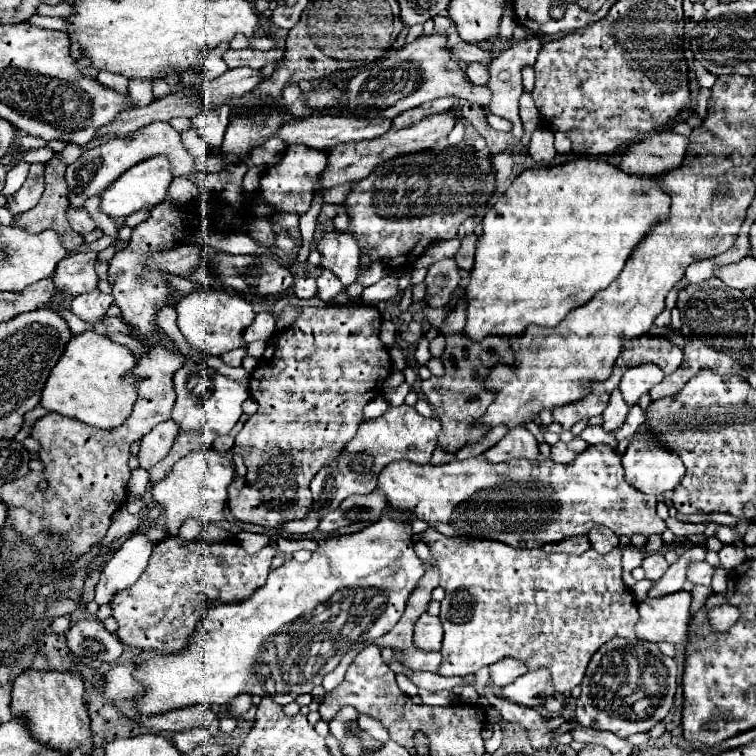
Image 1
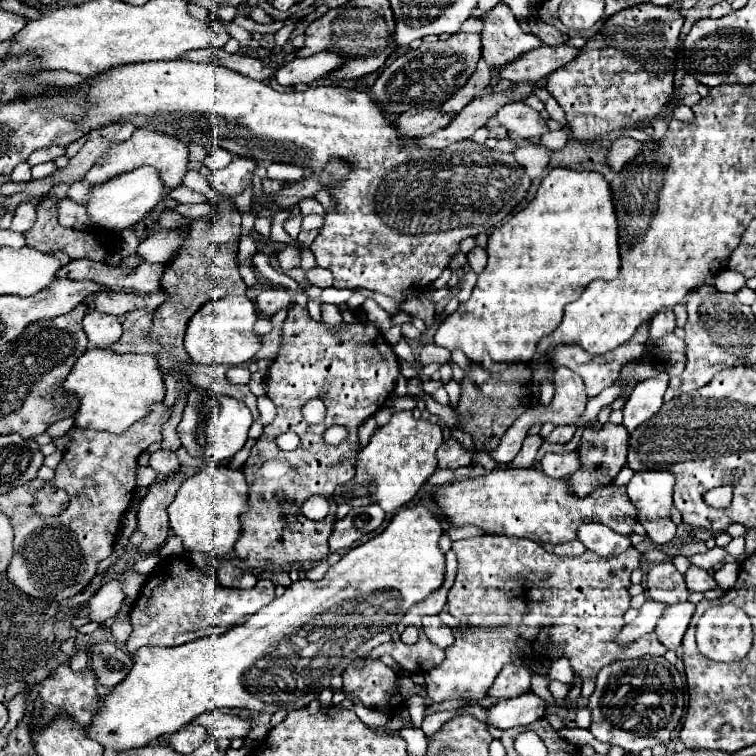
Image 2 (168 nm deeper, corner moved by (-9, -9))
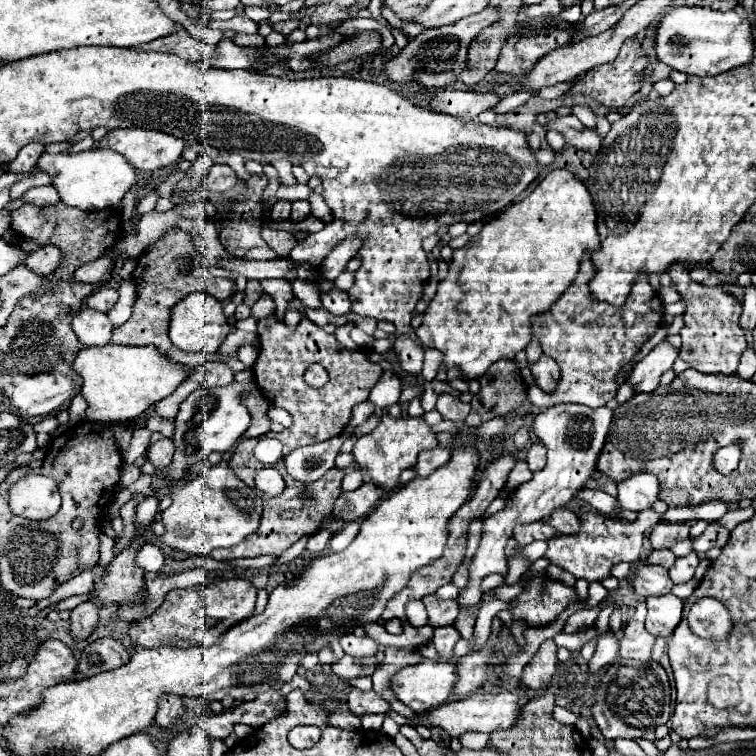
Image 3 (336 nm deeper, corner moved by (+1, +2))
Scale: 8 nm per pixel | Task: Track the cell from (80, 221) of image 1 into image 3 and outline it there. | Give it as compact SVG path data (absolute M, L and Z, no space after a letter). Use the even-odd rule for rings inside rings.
M41 186L41 188L31 188L27 190L23 196L21 196L23 202L31 202L31 204L37 204L37 206L53 206L59 200L59 194L55 190L55 186Z

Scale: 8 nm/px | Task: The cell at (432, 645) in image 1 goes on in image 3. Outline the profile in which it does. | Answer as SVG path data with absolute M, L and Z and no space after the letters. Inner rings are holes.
M433 594L431 596L425 596L423 598L423 604L427 608L427 614L429 614L429 626L433 628L439 628L439 626L449 626L455 622L457 614L459 614L459 604L455 600L445 600L445 602L439 602Z

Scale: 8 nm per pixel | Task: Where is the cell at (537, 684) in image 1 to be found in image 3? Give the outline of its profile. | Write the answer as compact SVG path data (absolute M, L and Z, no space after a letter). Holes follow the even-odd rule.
M501 690L497 694L473 694L473 696L443 704L441 708L419 712L417 720L427 720L431 726L443 728L449 736L461 736L467 730L491 734L495 730L511 728L517 722L517 716L519 716L517 700L519 700L519 696L517 696L515 690Z

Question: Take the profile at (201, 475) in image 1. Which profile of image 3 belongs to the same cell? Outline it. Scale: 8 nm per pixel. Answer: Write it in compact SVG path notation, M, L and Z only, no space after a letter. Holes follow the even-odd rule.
M225 460L195 476L193 480L171 486L169 496L173 504L161 514L161 522L165 524L161 542L187 554L209 556L215 548L229 548L239 544L245 536L259 528L263 510L261 496L255 490L251 494L251 490L235 476L233 468Z

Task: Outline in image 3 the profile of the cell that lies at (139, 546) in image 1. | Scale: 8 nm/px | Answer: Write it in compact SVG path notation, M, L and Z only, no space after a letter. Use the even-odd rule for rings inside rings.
M87 600L79 604L77 608L71 610L69 630L79 634L81 638L89 638L93 634L93 628L97 626L97 612L99 612L99 604L95 600Z

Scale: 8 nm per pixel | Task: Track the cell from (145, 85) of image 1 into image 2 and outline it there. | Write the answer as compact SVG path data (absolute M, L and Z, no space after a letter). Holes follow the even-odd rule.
M137 129L125 143L121 145L113 145L111 151L103 153L95 165L89 169L89 173L85 175L85 181L89 185L101 185L105 181L109 181L111 177L115 177L117 173L125 173L125 171L133 171L141 165L151 165L159 171L159 177L163 179L163 183L173 189L179 187L183 181L183 175L187 173L187 163L189 163L189 151L187 145L175 137L169 135L159 135L155 131L147 131L147 129Z

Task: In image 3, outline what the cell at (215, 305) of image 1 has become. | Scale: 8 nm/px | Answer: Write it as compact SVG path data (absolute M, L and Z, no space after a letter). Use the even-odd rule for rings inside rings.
M193 292L173 308L169 338L171 338L173 346L183 352L213 354L219 350L219 346L223 344L227 334L229 334L229 324L223 314L223 302L217 300L215 296L209 296L205 292Z

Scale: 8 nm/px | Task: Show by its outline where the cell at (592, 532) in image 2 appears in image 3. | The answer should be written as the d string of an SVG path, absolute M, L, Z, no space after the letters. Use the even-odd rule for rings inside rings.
M563 508L563 510L557 510L551 514L549 524L561 534L577 534L581 530L583 522L575 512L565 512L565 508Z

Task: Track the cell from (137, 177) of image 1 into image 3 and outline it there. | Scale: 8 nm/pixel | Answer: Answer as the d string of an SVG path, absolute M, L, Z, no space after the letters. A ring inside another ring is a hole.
M85 150L79 154L49 154L39 156L37 166L53 178L53 184L61 196L61 202L81 210L119 208L129 188L139 182L139 172L125 160L125 156L111 150Z

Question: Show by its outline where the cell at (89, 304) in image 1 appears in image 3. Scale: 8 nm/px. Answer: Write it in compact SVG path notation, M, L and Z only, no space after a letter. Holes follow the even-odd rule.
M83 306L81 312L73 318L71 326L83 346L105 346L111 342L113 324L103 312Z

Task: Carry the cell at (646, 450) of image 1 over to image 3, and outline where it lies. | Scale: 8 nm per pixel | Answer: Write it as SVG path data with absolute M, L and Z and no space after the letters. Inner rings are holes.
M635 472L629 478L621 480L617 484L617 498L623 506L623 510L641 512L647 508L653 508L653 504L659 500L659 480L651 472Z

